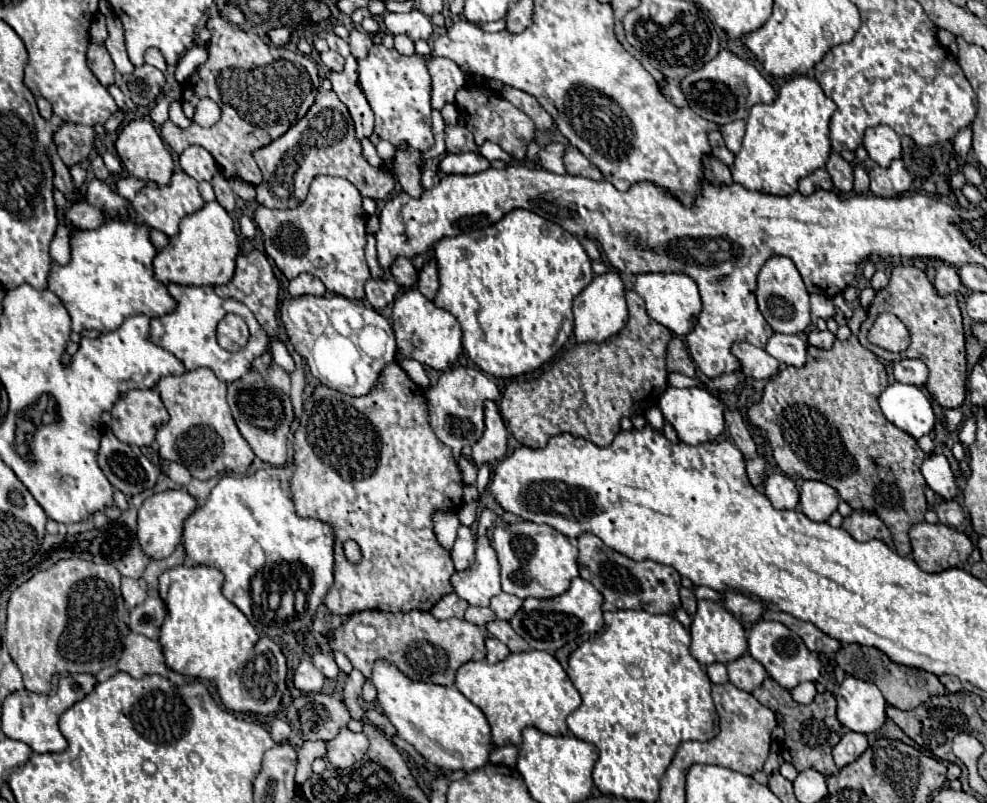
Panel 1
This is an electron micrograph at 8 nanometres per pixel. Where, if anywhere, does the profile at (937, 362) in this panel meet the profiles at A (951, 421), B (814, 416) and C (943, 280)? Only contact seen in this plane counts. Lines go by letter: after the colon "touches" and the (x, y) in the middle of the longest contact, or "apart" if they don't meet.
A: touches (953, 408)
B: touches (862, 344)
C: touches (938, 294)

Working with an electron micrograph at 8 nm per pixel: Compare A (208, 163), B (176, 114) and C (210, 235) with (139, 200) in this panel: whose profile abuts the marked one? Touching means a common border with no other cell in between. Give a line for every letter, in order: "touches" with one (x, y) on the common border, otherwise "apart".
A: touches (188, 174)
B: apart
C: touches (183, 217)

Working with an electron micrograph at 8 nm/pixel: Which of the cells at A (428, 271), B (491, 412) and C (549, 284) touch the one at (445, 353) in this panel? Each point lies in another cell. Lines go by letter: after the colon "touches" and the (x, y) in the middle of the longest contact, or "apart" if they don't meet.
A: touches (422, 294)
B: apart
C: touches (455, 320)

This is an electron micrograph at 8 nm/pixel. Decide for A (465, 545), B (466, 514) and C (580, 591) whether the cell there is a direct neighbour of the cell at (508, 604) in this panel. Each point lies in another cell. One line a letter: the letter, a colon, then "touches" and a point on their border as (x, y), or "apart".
A: apart
B: apart
C: touches (517, 611)

